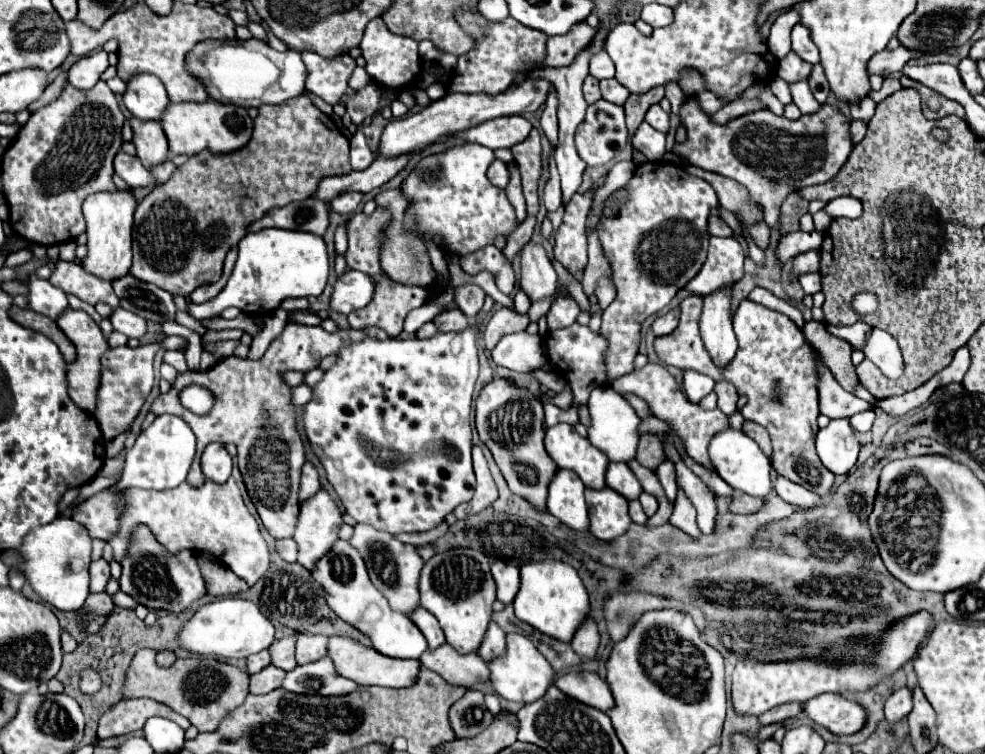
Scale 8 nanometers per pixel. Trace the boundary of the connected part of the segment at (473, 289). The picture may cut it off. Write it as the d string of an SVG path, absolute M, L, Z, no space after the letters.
M460 286L454 290L454 300L456 300L456 306L468 316L468 318L474 318L480 310L482 310L482 304L484 304L484 290L480 290L478 286Z

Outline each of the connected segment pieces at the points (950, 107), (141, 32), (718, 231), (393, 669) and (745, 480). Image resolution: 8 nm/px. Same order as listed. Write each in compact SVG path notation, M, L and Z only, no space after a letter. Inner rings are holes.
M902 76L900 82L902 82L902 86L910 86L912 84L912 88L918 88L920 90L920 94L922 94L922 112L924 112L926 118L936 120L936 118L942 118L946 114L956 114L962 120L966 120L966 112L964 112L964 108L958 102L948 100L948 98L936 94L934 90L926 88L926 86L918 86L914 80L910 82L906 76Z
M138 2L134 8L112 14L100 30L94 30L86 26L80 20L66 22L66 34L70 38L72 54L84 56L102 46L106 40L116 38L118 40L118 76L128 82L136 74L154 74L162 80L166 86L166 92L170 96L172 104L178 102L204 102L208 100L208 94L204 94L204 88L200 82L194 82L194 78L184 70L184 56L192 46L206 38L236 38L234 36L234 22L216 12L214 8L202 8L192 4L180 4L174 2L174 8L168 16L154 14L144 2Z
M714 214L708 218L708 230L712 236L732 236L734 234L732 228L720 216L714 216Z
M332 636L328 640L328 656L332 658L340 676L358 682L360 686L388 686L388 688L404 688L416 684L420 662L418 660L398 660L380 654L372 646L364 646L354 638L346 636Z
M728 426L720 430L720 434L714 434L708 446L708 454L718 476L728 482L736 492L758 498L764 498L770 492L770 460L766 458L762 448L742 430L734 430L732 426Z

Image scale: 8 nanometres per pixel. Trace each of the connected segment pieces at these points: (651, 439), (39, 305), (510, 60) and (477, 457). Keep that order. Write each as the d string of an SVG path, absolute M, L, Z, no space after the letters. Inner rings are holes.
M650 432L642 434L642 438L640 438L640 450L636 454L636 460L642 466L650 468L650 470L656 470L662 462L668 460L668 456L664 452L664 444L662 444L662 440L660 440L658 434L650 434Z
M32 276L30 278L30 294L28 294L28 302L30 302L30 308L52 318L52 320L58 320L58 316L68 310L68 300L66 300L66 294L52 286L48 280L42 280L42 278L36 278Z
M458 10L458 23L464 26L468 34L472 34L478 44L468 54L458 57L456 68L451 72L449 92L464 92L464 94L500 94L504 92L516 76L522 76L528 68L540 66L546 54L548 36L542 30L528 28L514 18L506 18L502 22L490 22L478 12Z
M478 446L472 448L472 460L474 460L474 472L476 472L476 494L472 500L456 506L456 510L454 510L456 518L468 518L472 514L478 514L480 510L490 506L498 498L496 484L488 470L486 458Z

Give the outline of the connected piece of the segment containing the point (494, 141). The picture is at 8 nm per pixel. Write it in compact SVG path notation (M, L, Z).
M502 116L478 124L468 132L458 132L458 136L462 136L466 142L476 142L496 150L496 148L512 148L516 142L524 140L530 130L532 124L524 116Z

